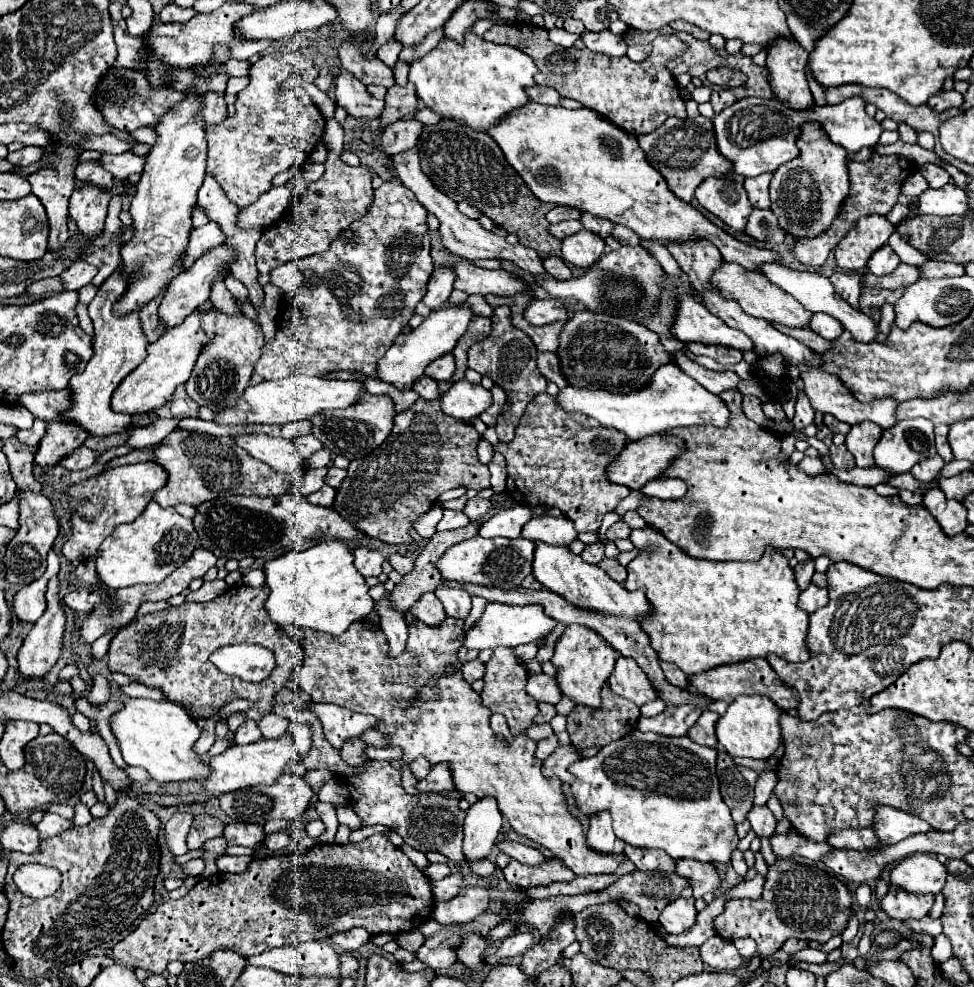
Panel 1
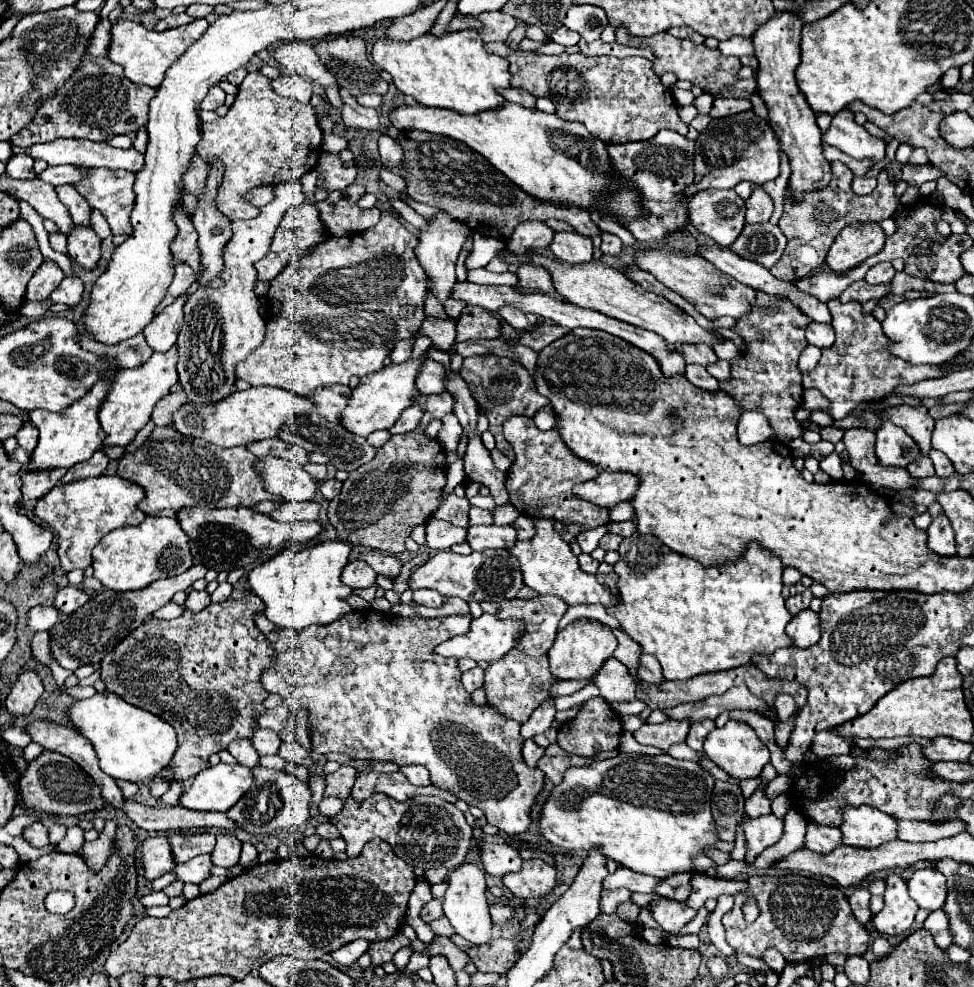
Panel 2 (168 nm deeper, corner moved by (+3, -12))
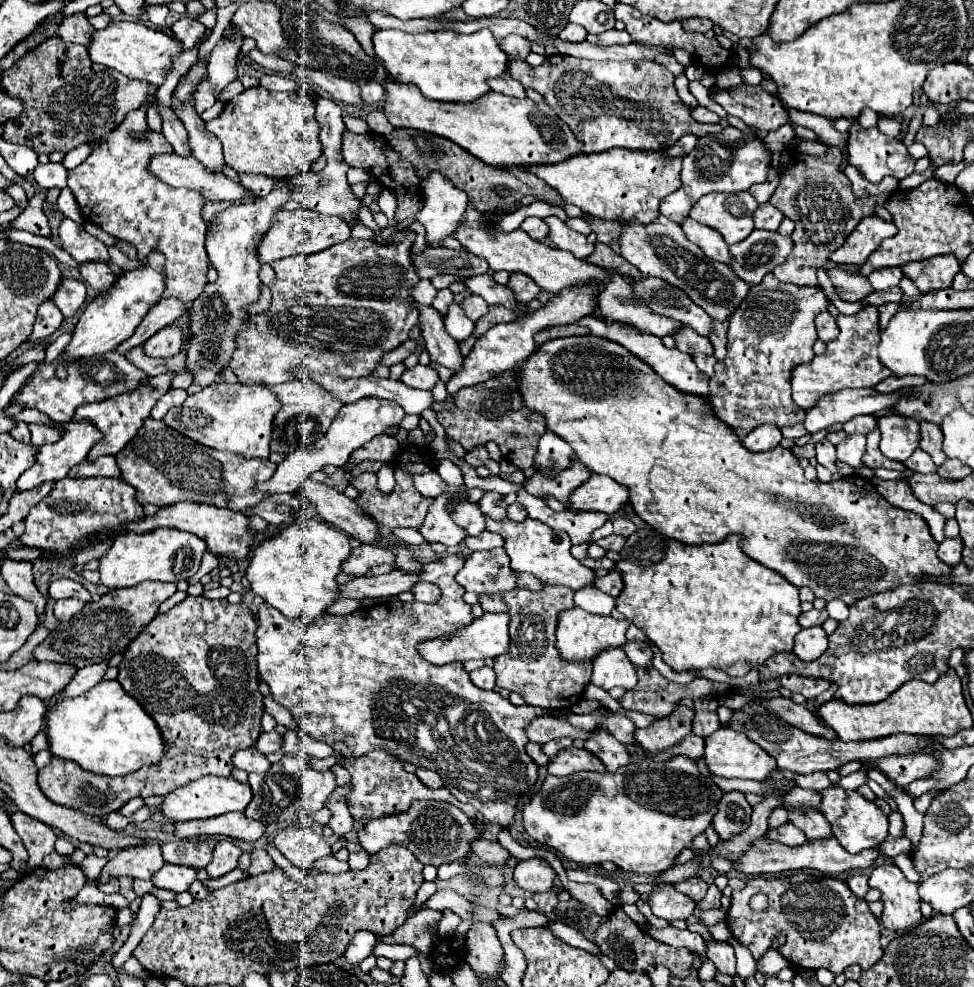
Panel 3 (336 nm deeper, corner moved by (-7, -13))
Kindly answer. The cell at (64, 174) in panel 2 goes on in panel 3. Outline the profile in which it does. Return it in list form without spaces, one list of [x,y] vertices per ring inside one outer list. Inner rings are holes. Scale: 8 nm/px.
[[[47,163],[47,165],[39,165],[35,169],[35,181],[37,185],[45,187],[45,189],[65,189],[67,187],[67,175],[69,171],[65,169],[63,163]]]

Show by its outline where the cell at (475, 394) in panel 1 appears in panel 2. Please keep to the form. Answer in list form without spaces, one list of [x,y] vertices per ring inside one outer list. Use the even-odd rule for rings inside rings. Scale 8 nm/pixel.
[[[447,392],[441,394],[433,394],[433,396],[417,396],[417,402],[413,402],[415,406],[419,406],[421,410],[429,412],[433,418],[443,418],[445,414],[453,412],[453,396]]]

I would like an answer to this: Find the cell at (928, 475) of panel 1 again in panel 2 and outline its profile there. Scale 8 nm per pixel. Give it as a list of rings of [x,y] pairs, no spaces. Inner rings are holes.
[[[921,456],[917,462],[911,462],[907,466],[909,474],[915,476],[915,478],[927,478],[927,476],[933,476],[935,470],[933,470],[933,462],[927,458],[927,456]]]

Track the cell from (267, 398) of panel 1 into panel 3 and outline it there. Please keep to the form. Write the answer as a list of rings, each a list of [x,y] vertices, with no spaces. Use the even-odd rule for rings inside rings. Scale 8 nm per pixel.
[[[223,381],[189,395],[183,405],[171,407],[163,421],[205,447],[239,453],[243,457],[267,459],[271,453],[273,421],[279,411],[281,403],[267,385],[231,385]]]

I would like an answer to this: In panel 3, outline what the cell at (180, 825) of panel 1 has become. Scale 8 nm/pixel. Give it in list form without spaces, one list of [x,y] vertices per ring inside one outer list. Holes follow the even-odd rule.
[[[141,843],[135,847],[127,847],[117,853],[115,859],[111,859],[101,873],[101,879],[107,881],[109,877],[123,877],[131,875],[137,879],[151,881],[153,873],[157,873],[163,867],[165,859],[161,853],[161,843]]]

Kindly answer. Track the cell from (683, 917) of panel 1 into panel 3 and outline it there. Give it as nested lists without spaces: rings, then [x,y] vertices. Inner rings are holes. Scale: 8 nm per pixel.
[[[673,887],[653,889],[653,893],[649,895],[649,905],[655,917],[667,919],[667,921],[677,921],[677,919],[687,921],[693,915],[693,911],[697,909],[691,897],[675,891]]]

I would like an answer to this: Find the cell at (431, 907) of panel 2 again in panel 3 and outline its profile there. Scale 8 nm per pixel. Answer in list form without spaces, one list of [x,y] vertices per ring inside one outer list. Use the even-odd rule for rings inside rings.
[[[421,909],[413,917],[409,917],[395,935],[383,939],[385,943],[407,943],[417,947],[423,953],[431,951],[433,945],[433,929],[439,925],[443,913],[433,909]]]

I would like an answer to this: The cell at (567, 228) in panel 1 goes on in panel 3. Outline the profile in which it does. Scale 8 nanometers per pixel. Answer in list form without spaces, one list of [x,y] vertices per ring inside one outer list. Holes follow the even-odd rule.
[[[529,217],[521,223],[521,229],[531,237],[531,239],[537,239],[537,241],[543,241],[549,237],[549,225],[539,219],[539,217]]]

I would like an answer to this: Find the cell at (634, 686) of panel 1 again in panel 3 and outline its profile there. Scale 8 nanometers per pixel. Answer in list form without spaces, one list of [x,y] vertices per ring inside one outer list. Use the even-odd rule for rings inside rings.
[[[615,647],[603,651],[599,659],[593,659],[593,675],[591,683],[609,691],[613,687],[623,687],[623,689],[633,689],[637,685],[637,675],[633,663],[627,659],[625,651]]]

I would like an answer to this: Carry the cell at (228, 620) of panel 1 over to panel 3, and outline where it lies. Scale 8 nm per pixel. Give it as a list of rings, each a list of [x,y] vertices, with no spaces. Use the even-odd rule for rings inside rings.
[[[187,597],[167,613],[157,615],[125,649],[123,661],[119,663],[117,681],[159,723],[169,747],[167,759],[163,759],[163,763],[143,767],[143,771],[135,771],[135,775],[105,777],[81,769],[75,761],[53,757],[37,775],[43,795],[57,805],[79,809],[85,815],[107,817],[109,813],[119,811],[133,797],[167,795],[211,773],[229,777],[233,769],[231,755],[239,749],[255,745],[255,739],[261,733],[261,715],[265,711],[263,695],[259,693],[255,631],[257,621],[253,611],[243,603],[233,605],[227,599]]]

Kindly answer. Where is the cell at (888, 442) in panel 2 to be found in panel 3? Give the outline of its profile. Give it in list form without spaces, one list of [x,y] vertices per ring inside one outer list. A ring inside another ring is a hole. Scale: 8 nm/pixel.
[[[887,415],[879,419],[881,453],[895,461],[905,461],[919,445],[919,423],[903,415]]]

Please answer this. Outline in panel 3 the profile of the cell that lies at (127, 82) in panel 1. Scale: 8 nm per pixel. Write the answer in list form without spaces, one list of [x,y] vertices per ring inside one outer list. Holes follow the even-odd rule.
[[[59,35],[49,37],[11,69],[3,71],[1,85],[9,95],[19,95],[19,99],[27,103],[23,115],[5,123],[3,137],[45,155],[53,151],[67,153],[81,143],[103,139],[123,123],[129,111],[139,109],[151,95],[151,85],[147,81],[133,81],[119,71],[93,63],[85,45],[69,43]]]

